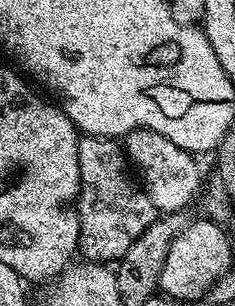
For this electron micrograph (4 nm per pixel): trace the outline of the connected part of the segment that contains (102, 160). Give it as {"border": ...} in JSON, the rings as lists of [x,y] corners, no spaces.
{"border":[[[82,135],[77,145],[81,174],[76,203],[81,230],[79,252],[89,262],[116,262],[131,250],[131,242],[151,226],[159,211],[139,183],[124,147],[116,139]]]}

